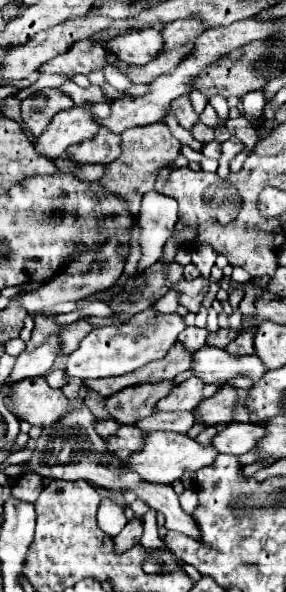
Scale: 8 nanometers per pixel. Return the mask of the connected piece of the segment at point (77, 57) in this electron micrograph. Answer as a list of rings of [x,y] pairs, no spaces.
[[[86,39],[86,41],[78,41],[78,43],[74,43],[74,45],[72,45],[72,47],[70,47],[70,49],[66,51],[66,53],[62,53],[62,55],[58,55],[58,57],[54,57],[54,59],[50,59],[50,61],[46,61],[46,63],[42,63],[42,67],[38,67],[38,71],[40,71],[40,73],[52,73],[52,75],[66,75],[66,77],[70,77],[70,79],[72,79],[72,77],[74,77],[76,73],[82,73],[82,75],[88,75],[88,73],[90,73],[92,69],[102,69],[102,67],[108,64],[107,59],[110,55],[116,57],[114,54],[110,53],[110,51],[105,49],[104,41],[98,41],[98,43],[90,43],[90,41]]]

